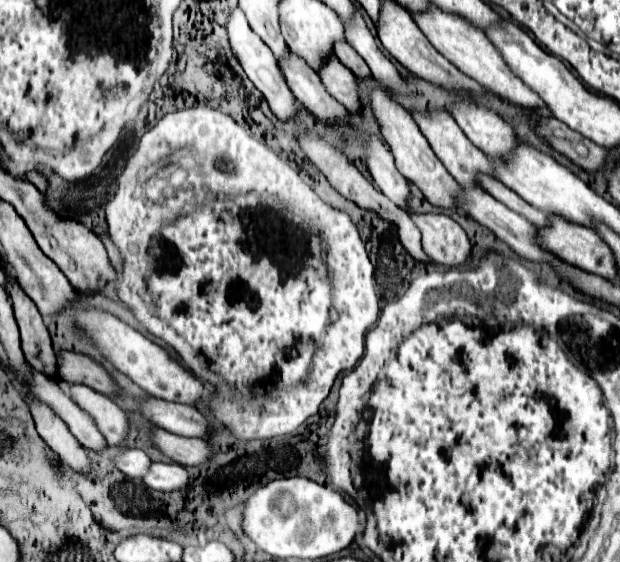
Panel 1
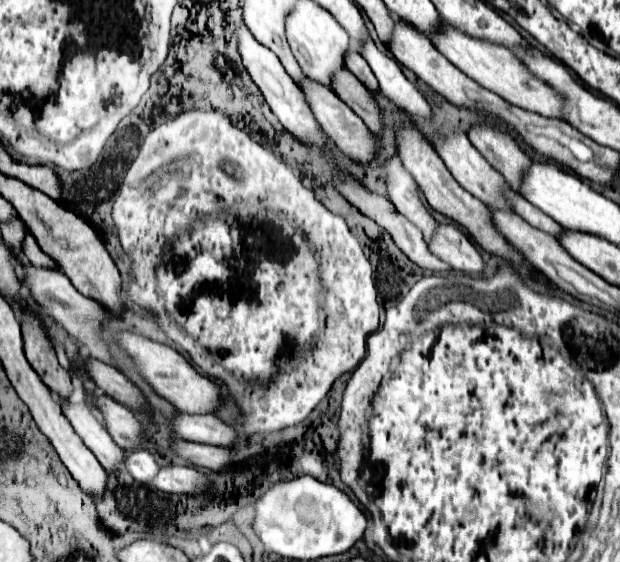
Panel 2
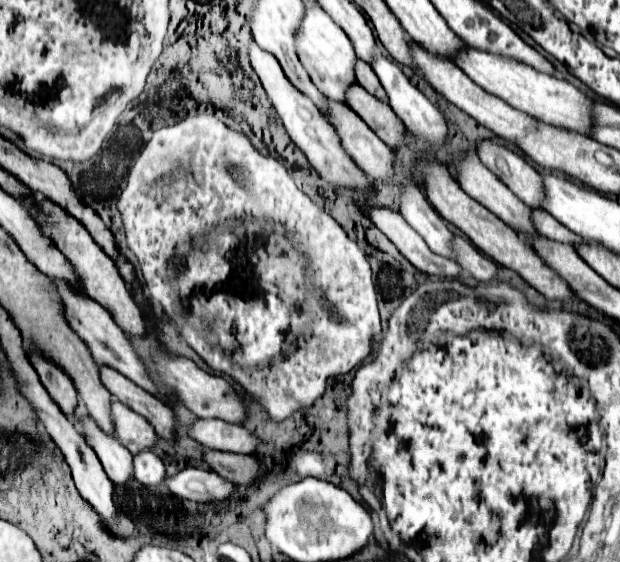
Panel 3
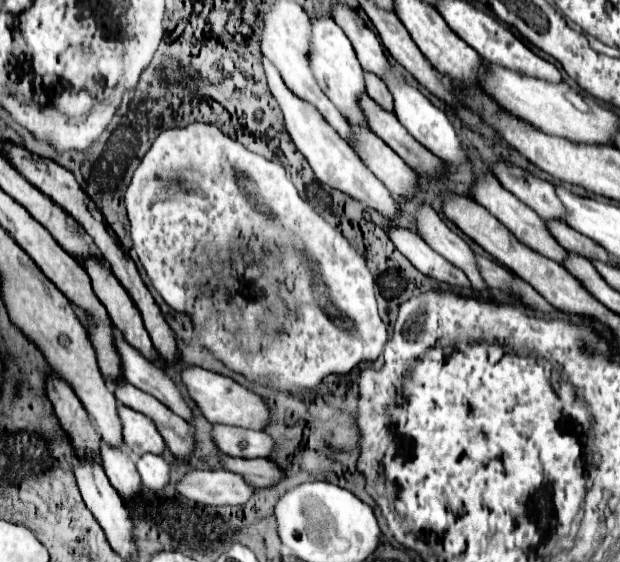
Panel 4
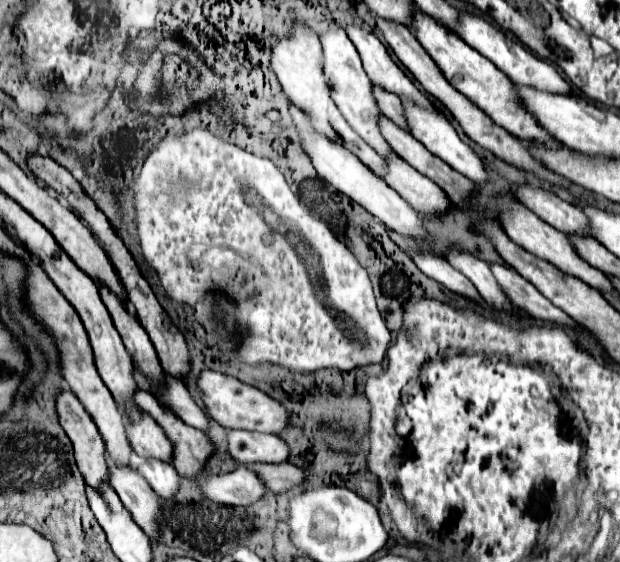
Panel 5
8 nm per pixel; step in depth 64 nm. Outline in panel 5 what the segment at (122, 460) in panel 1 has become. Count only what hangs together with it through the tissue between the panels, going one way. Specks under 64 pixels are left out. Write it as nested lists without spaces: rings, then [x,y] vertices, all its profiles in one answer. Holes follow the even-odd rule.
[[[150,458],[150,460],[144,460],[138,466],[138,472],[148,480],[148,484],[154,488],[154,492],[158,496],[162,496],[164,500],[170,500],[170,498],[174,498],[178,494],[180,476],[172,468],[172,464]]]

